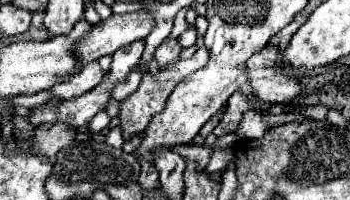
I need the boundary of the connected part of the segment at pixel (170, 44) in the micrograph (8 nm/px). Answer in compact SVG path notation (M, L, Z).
M167 37L167 39L155 49L155 59L157 59L157 63L163 67L163 65L167 65L167 63L171 63L171 61L177 61L177 59L179 59L179 51L181 51L179 41Z

